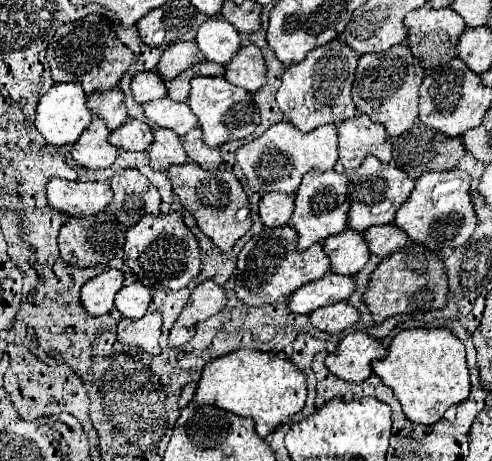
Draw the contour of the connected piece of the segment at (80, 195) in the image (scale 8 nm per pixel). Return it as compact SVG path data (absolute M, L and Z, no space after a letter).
M52 178L48 182L48 206L70 216L86 218L104 210L112 200L108 182L68 182Z

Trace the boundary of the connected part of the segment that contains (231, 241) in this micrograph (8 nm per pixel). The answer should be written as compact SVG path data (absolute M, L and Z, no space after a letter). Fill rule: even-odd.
M188 162L182 166L170 166L166 176L172 182L172 190L180 198L180 204L184 206L184 210L192 214L192 218L196 220L196 226L220 250L224 252L230 250L250 230L252 218L250 218L250 208L248 208L248 196L232 172L228 170L206 172L198 168L198 164Z

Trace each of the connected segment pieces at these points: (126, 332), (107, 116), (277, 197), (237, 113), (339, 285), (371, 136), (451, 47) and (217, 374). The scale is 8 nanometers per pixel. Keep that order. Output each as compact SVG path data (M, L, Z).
M148 312L140 320L126 320L126 318L120 320L116 334L120 342L142 348L144 352L154 356L154 352L160 352L160 346L158 346L160 326L162 326L160 312Z
M112 88L108 92L96 92L88 98L88 108L94 112L94 116L102 118L108 126L108 130L116 130L128 120L128 112L124 106L124 94L118 88Z
M266 194L260 200L260 222L268 228L278 228L278 226L286 226L290 222L294 210L294 196L290 194Z
M196 76L190 82L190 96L188 96L188 106L192 112L198 116L198 126L202 130L202 140L208 146L222 146L230 140L240 140L248 138L256 126L258 126L258 108L252 100L252 96L244 90L238 88L224 78L202 78Z
M328 272L326 276L294 290L288 298L288 310L292 314L312 314L316 308L348 300L354 288L356 286L350 276L338 276Z
M364 114L338 124L338 152L340 162L346 170L358 168L366 156L376 156L380 162L388 164L392 160L390 136L382 124L366 120Z
M418 8L406 14L404 24L408 28L408 48L422 62L422 68L434 70L456 58L456 40L466 26L464 20L452 8L440 8L440 10Z
M240 348L206 364L194 396L196 404L216 406L256 422L256 434L266 438L284 420L304 408L306 378L294 362L280 354Z

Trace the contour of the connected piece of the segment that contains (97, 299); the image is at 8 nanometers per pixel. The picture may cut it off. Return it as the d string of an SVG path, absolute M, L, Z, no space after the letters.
M106 270L88 280L80 290L80 304L90 316L108 314L114 308L114 294L122 288L124 274L120 270Z

